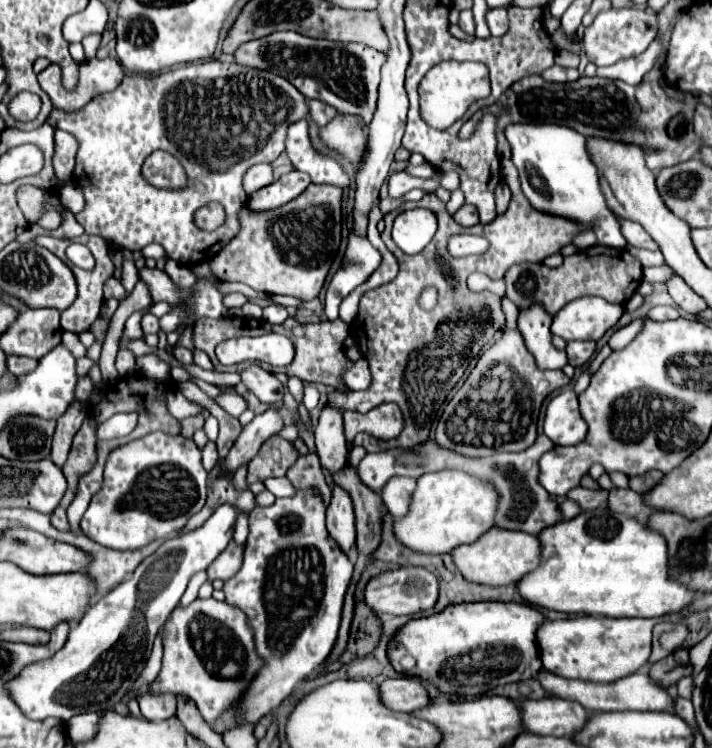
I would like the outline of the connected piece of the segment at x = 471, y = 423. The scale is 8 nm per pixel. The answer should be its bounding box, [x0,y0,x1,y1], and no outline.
[436,328,570,456]

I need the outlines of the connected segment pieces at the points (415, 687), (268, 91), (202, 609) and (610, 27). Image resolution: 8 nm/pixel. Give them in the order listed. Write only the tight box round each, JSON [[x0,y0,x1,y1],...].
[[378,678,428,712],[46,60,306,266],[152,598,262,722],[584,8,656,66]]

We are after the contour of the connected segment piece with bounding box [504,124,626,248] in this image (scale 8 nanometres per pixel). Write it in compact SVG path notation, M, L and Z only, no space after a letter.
M508 124L504 128L504 136L512 148L512 162L520 174L522 192L536 210L592 224L598 244L602 246L626 246L618 218L606 208L598 182L598 170L588 156L584 136L558 124Z

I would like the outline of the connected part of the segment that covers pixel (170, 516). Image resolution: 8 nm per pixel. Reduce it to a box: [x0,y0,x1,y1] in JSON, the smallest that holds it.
[80,432,208,550]

